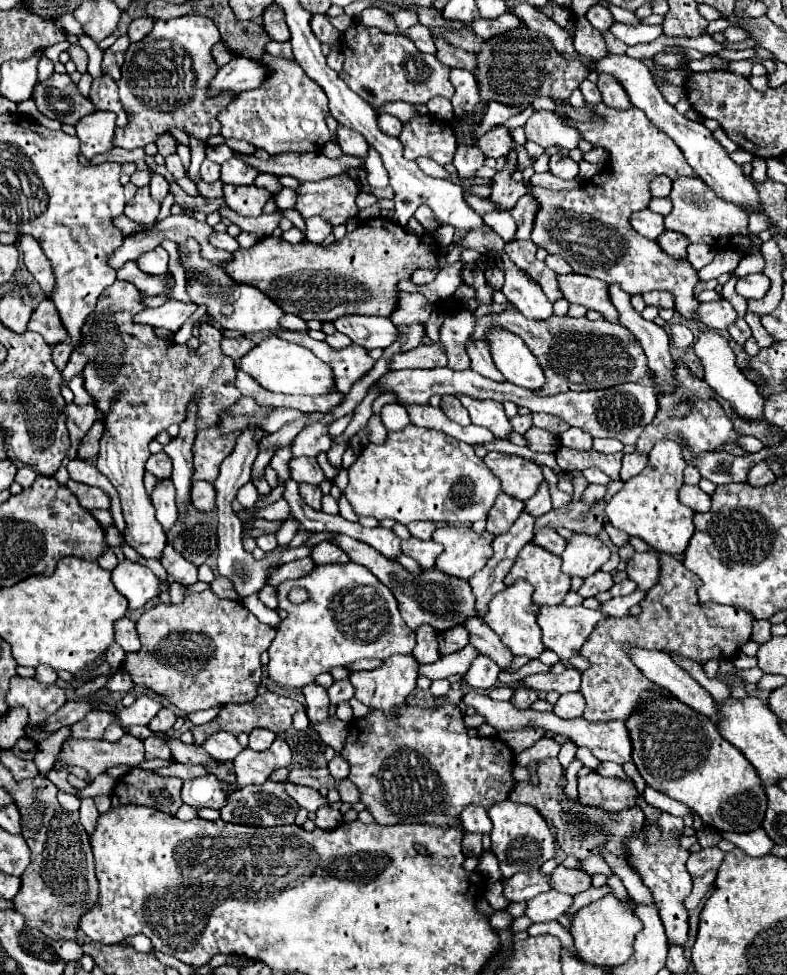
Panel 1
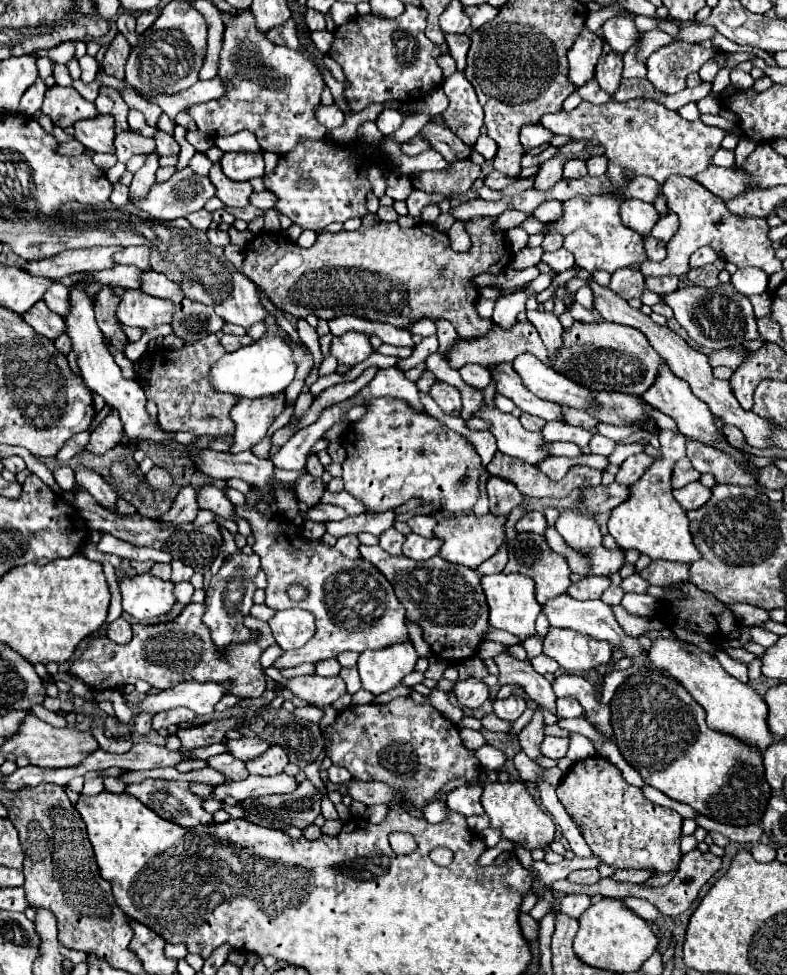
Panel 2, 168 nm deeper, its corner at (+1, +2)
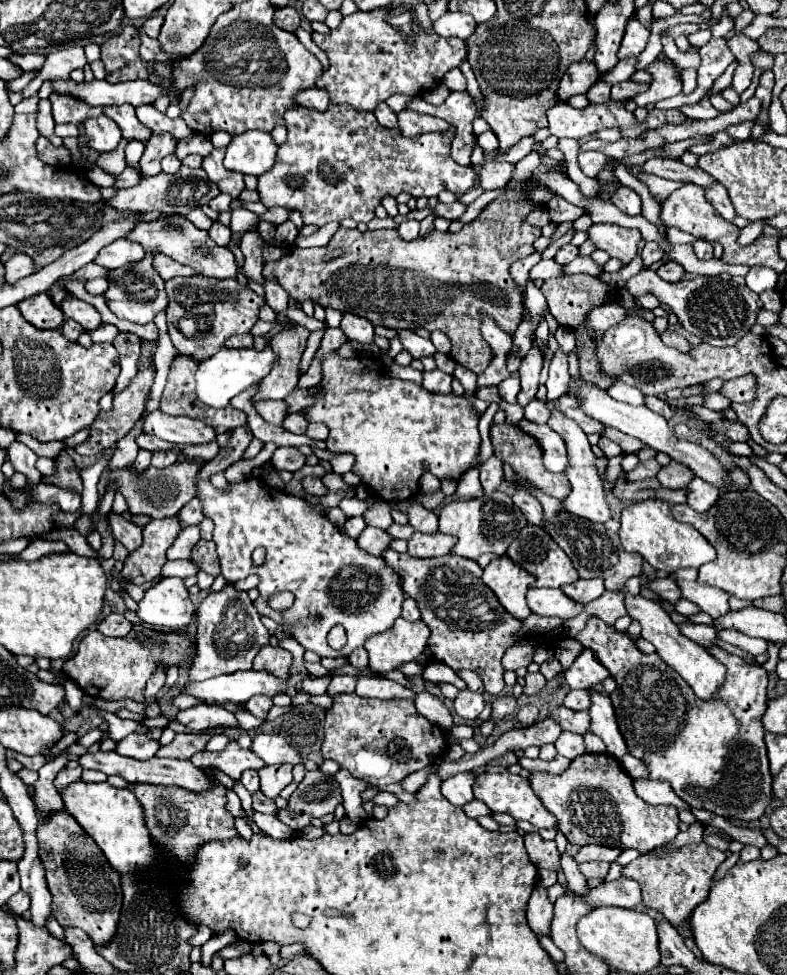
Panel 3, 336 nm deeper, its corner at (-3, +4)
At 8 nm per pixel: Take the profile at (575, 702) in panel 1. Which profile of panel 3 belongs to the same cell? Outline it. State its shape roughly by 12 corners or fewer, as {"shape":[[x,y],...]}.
{"shape":[[570,690],[564,706],[570,710],[588,710],[590,694],[586,690]]}

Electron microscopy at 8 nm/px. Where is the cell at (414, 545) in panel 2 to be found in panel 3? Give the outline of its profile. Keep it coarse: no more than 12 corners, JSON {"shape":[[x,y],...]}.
{"shape":[[414,532],[408,554],[414,558],[444,556],[456,538]]}

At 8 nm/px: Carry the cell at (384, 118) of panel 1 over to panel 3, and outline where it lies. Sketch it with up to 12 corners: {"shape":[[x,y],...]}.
{"shape":[[386,102],[374,110],[378,124],[384,128],[396,128],[396,112]]}

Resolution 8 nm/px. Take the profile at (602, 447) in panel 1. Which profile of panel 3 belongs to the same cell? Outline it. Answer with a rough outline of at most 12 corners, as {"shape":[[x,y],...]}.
{"shape":[[600,436],[598,448],[604,456],[620,456],[622,448],[608,440],[606,436]]}

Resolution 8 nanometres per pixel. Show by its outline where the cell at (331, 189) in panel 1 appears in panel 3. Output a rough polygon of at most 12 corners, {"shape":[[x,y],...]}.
{"shape":[[290,106],[266,208],[368,224],[384,196],[476,184],[452,132]]}

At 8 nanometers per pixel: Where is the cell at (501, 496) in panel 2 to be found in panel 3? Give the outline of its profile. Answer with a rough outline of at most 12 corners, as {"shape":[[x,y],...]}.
{"shape":[[490,456],[480,464],[484,494],[504,480],[502,460]]}

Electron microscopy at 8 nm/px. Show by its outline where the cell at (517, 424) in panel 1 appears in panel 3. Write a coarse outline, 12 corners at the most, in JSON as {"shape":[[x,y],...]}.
{"shape":[[534,398],[524,408],[524,418],[546,424],[550,418],[546,402]]}

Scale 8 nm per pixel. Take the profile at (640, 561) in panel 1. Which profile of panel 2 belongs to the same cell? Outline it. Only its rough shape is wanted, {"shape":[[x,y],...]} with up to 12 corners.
{"shape":[[652,560],[638,572],[648,584],[668,586],[688,580],[682,562]]}

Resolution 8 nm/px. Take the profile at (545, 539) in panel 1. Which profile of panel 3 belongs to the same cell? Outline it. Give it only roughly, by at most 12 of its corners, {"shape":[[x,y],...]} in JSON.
{"shape":[[526,490],[512,494],[530,524],[542,524],[542,506]]}

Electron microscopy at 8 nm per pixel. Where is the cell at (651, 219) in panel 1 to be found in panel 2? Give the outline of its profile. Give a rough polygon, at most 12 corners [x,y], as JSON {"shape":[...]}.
{"shape":[[626,200],[622,222],[648,236],[660,218],[652,204]]}

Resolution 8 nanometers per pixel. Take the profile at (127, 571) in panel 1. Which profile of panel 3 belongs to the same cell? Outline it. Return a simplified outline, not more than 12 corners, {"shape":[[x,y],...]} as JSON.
{"shape":[[162,578],[138,604],[150,626],[182,632],[194,604],[180,578]]}

